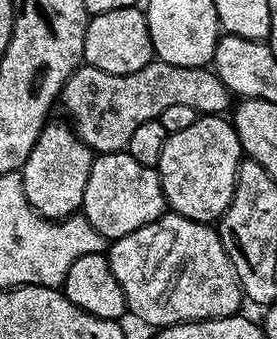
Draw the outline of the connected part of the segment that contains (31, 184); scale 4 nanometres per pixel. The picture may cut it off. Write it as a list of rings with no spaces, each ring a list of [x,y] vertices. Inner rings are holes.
[[[46,124],[39,135],[27,163],[20,169],[23,191],[29,206],[48,221],[63,221],[74,216],[83,203],[83,191],[87,191],[87,175],[91,175],[94,152],[77,138],[72,124]]]

